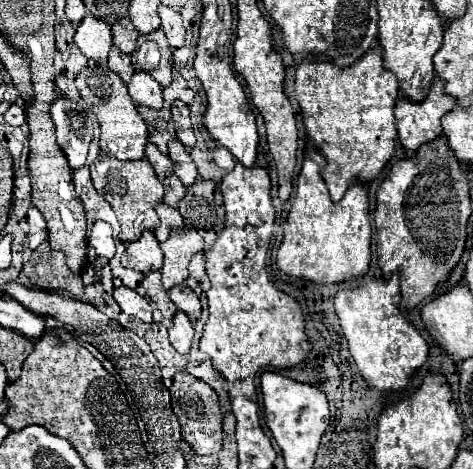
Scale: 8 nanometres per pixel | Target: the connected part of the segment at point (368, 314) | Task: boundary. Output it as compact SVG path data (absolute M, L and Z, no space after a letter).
M396 272L390 278L368 280L358 290L340 290L334 300L350 354L366 384L378 392L398 392L408 388L410 376L424 366L428 358L428 344L404 318L400 300L400 278Z

